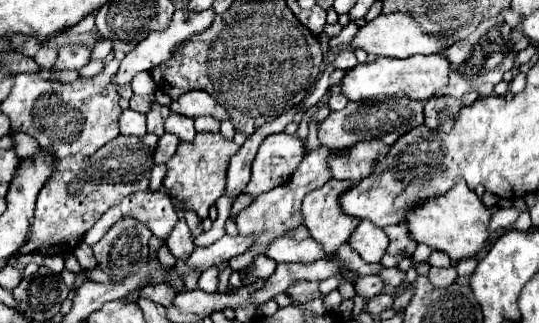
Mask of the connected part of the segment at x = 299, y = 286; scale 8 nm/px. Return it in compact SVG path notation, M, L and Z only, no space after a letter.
M294 281L294 285L288 287L288 293L294 301L300 301L300 303L322 297L322 293L318 289L318 283L314 283L314 281Z

